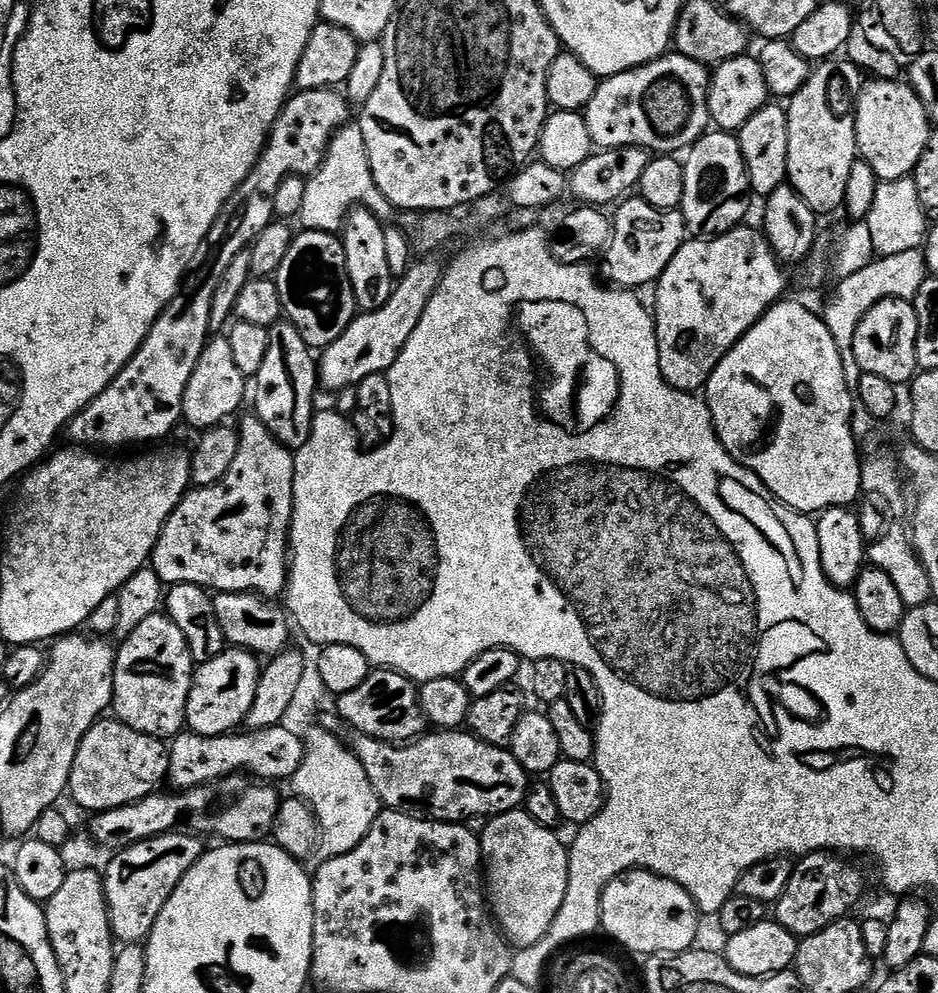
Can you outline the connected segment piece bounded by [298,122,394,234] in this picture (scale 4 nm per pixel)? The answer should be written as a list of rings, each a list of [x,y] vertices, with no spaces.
[[[349,122],[336,131],[333,136],[328,153],[324,155],[324,161],[320,163],[320,169],[313,172],[306,180],[306,198],[302,198],[302,210],[298,217],[299,223],[304,223],[303,227],[309,232],[331,232],[339,233],[343,229],[348,213],[355,207],[369,208],[373,214],[382,222],[388,222],[394,209],[392,203],[378,190],[374,182],[374,174],[370,174],[370,158],[366,154],[366,138],[362,138],[362,130],[359,123]]]

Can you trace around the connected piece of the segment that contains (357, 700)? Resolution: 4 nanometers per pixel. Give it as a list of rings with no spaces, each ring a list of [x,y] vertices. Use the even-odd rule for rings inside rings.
[[[389,668],[369,671],[362,686],[339,696],[338,715],[352,732],[361,732],[388,744],[406,744],[425,735],[426,732],[417,681]]]

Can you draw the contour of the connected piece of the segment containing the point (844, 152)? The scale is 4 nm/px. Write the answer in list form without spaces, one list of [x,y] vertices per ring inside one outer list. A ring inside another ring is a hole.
[[[833,58],[811,69],[808,81],[791,97],[787,105],[790,148],[788,150],[787,183],[818,214],[841,211],[846,198],[846,182],[850,182],[850,170],[856,165],[856,117],[853,115],[857,95],[862,87],[861,69],[847,58]]]

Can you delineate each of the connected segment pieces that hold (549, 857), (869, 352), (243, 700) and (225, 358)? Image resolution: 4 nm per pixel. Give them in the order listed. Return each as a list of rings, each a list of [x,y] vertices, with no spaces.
[[[517,810],[493,816],[487,821],[484,832],[479,833],[482,880],[486,885],[486,903],[490,915],[500,930],[500,935],[513,949],[529,948],[550,930],[554,914],[562,910],[562,898],[566,898],[568,885],[568,848],[555,835],[553,829],[542,826],[529,812]]]
[[[882,300],[865,315],[854,335],[854,357],[863,373],[878,374],[886,382],[907,385],[917,375],[918,314],[911,300]]]
[[[234,647],[218,654],[218,658],[199,665],[195,669],[187,698],[185,721],[189,731],[204,737],[214,737],[231,733],[240,724],[242,726],[257,694],[261,671],[261,661],[253,653]]]
[[[213,335],[205,343],[202,354],[194,366],[194,374],[190,374],[190,382],[186,382],[186,394],[182,398],[183,423],[185,425],[188,423],[192,428],[207,430],[221,427],[225,422],[231,421],[228,419],[244,404],[244,384],[246,384],[246,377],[242,374],[242,370],[238,370],[238,366],[234,362],[227,335]]]

